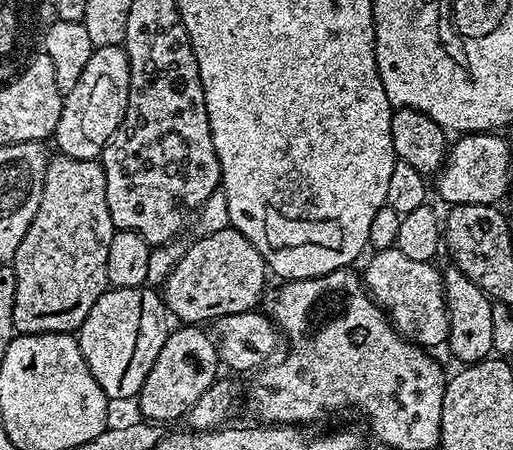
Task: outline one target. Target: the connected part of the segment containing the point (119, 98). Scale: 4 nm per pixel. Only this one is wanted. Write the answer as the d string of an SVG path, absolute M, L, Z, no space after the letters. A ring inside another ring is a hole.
M121 45L94 47L90 59L79 68L70 91L64 93L62 112L52 139L63 156L97 160L104 145L125 118L129 107L130 63L129 55Z

